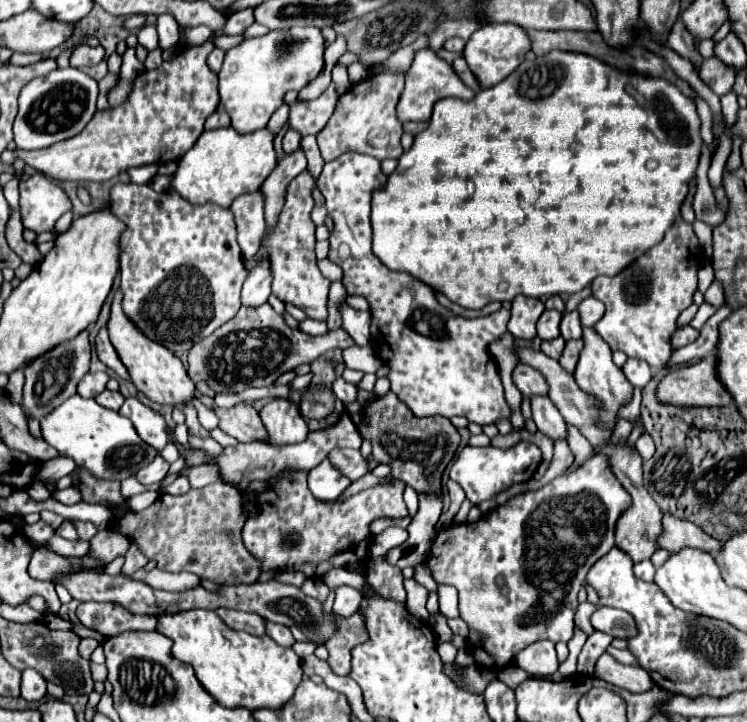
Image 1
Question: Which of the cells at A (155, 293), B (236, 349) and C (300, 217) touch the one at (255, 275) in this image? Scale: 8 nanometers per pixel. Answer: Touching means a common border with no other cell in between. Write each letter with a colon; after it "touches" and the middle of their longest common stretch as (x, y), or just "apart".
A: touches (241, 289)
B: touches (254, 307)
C: touches (270, 273)

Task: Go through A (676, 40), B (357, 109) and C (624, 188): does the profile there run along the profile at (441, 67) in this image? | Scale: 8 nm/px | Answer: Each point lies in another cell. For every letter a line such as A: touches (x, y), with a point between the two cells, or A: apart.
A: apart
B: touches (398, 100)
C: touches (446, 98)

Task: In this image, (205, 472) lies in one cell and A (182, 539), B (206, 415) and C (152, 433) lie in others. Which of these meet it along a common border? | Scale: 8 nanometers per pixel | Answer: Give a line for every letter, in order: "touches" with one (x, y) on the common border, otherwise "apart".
A: touches (210, 483)
B: apart
C: apart

